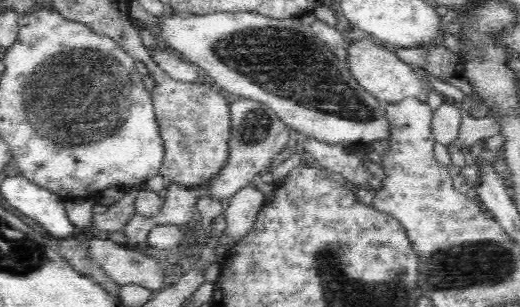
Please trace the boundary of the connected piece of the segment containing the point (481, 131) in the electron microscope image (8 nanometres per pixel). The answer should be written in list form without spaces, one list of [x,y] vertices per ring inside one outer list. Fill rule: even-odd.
[[[463,116],[460,125],[459,138],[455,140],[453,146],[448,146],[447,150],[451,155],[451,165],[465,168],[469,161],[465,161],[464,149],[470,148],[474,143],[502,134],[502,124],[495,116],[485,116],[485,118],[471,118]]]

